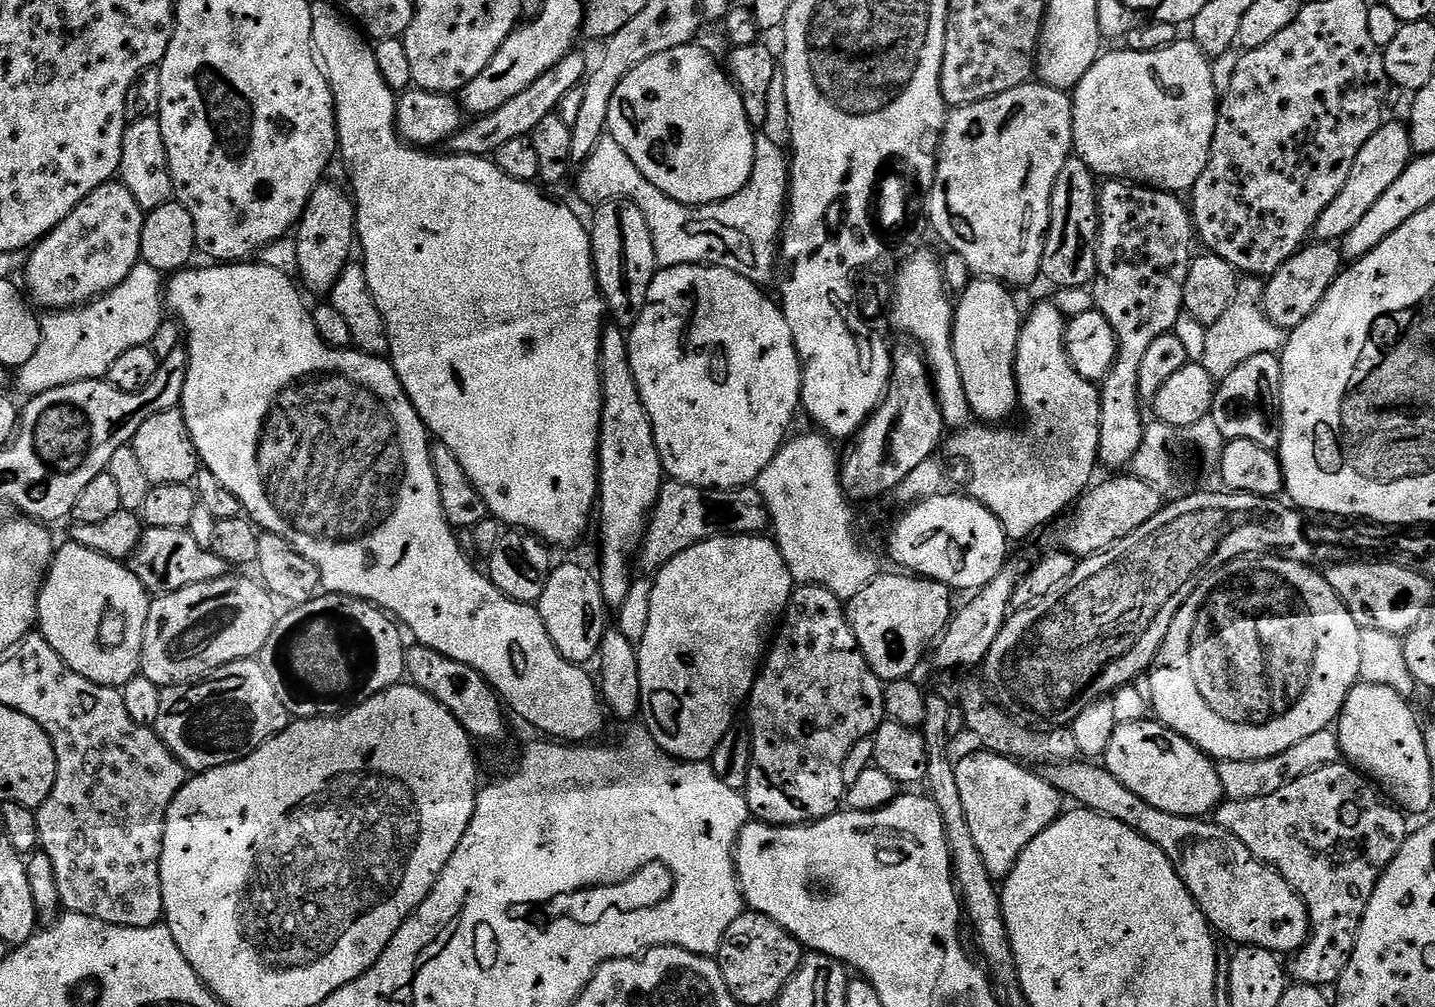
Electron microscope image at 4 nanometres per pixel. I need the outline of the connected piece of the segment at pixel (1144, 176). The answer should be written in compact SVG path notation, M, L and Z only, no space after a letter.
M1178 38L1170 46L1153 52L1105 51L1071 93L1075 155L1097 177L1146 184L1163 192L1187 193L1198 182L1202 170L1206 170L1216 129L1218 92L1216 96L1212 64L1191 38Z

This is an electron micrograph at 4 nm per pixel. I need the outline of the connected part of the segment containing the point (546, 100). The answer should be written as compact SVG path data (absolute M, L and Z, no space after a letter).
M573 50L567 56L563 56L542 78L538 78L522 94L510 98L506 106L498 106L496 112L491 112L485 116L475 117L472 124L465 123L453 136L446 142L446 148L449 153L457 156L482 156L491 157L498 150L498 146L512 141L513 138L522 138L531 136L534 126L542 122L542 118L555 113L558 102L562 102L562 94L566 90L574 90L581 87L582 81L586 76L586 67L584 68L584 56L580 50Z

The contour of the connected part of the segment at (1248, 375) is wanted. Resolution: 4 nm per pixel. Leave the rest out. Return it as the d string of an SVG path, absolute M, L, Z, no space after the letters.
M1275 352L1246 358L1218 384L1218 419L1225 441L1249 440L1276 452L1280 446L1280 357Z

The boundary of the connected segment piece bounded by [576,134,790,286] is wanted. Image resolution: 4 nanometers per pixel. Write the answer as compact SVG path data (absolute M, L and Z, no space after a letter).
M605 134L594 150L579 165L580 177L576 180L576 192L591 206L599 206L608 200L629 200L646 218L646 226L650 226L650 234L654 242L654 254L656 263L660 268L673 268L683 264L713 264L726 270L734 270L734 274L742 274L750 282L761 286L768 286L768 283L775 281L778 276L778 253L786 219L788 207L788 186L790 183L790 156L787 151L780 149L776 140L771 140L763 134L756 137L756 157L754 158L754 170L750 174L750 182L725 200L719 200L716 204L701 204L693 206L674 202L658 186L651 184L630 162L630 154L614 142L614 138Z

